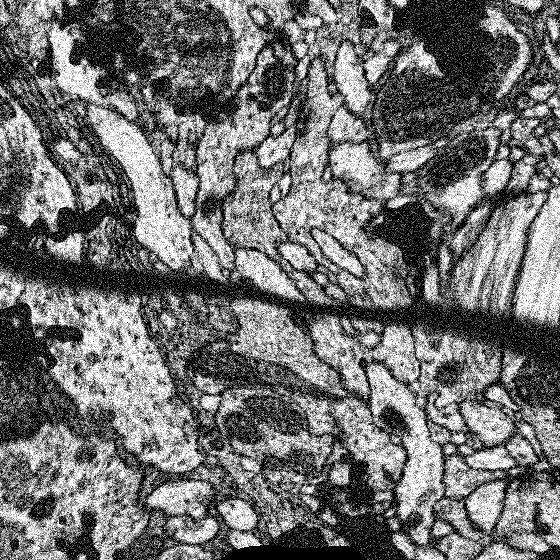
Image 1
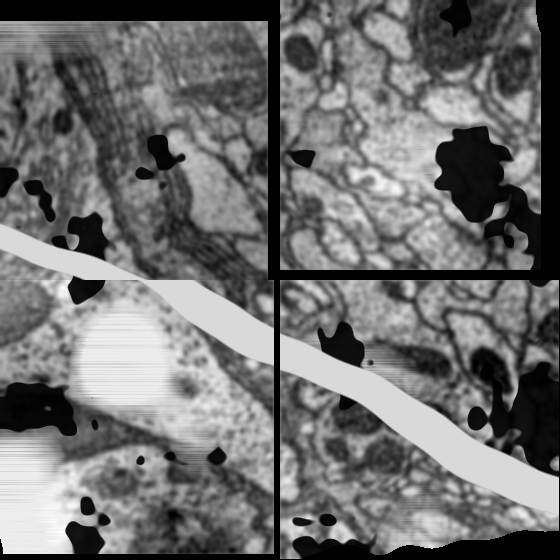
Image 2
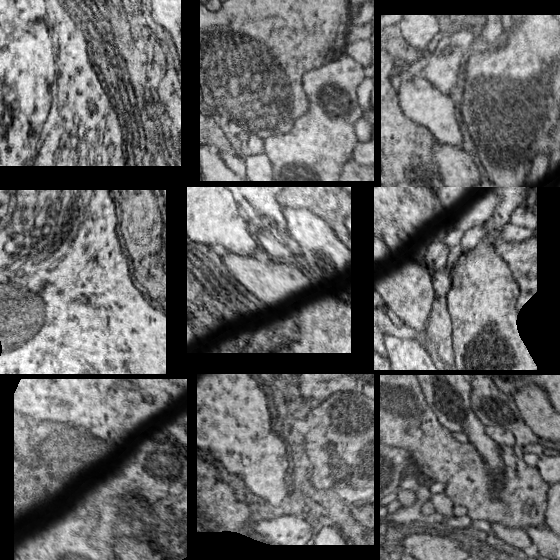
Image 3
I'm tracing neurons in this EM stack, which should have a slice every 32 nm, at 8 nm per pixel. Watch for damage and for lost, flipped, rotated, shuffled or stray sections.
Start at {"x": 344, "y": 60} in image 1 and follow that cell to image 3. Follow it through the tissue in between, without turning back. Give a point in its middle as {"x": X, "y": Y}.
{"x": 421, "y": 101}

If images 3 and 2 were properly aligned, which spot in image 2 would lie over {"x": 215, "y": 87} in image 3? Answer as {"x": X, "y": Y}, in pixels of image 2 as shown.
{"x": 190, "y": 69}

